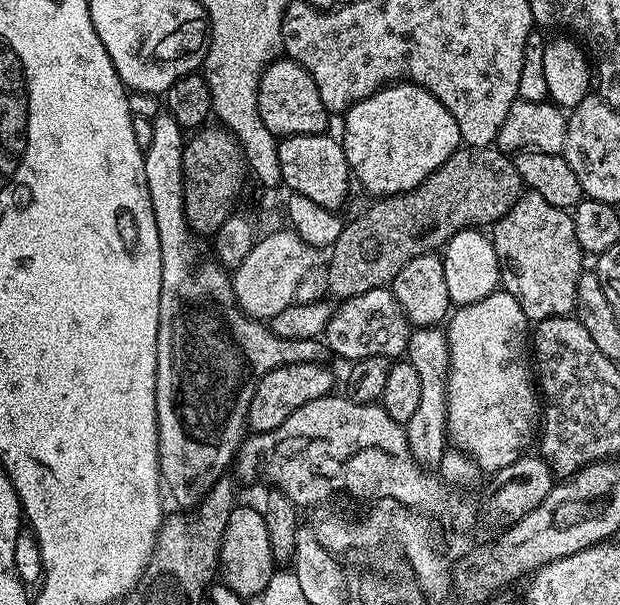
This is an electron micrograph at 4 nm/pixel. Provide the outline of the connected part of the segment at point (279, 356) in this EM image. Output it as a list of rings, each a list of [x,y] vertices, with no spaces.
[[[163,110],[155,120],[150,121],[152,126],[152,142],[144,149],[144,178],[148,178],[148,194],[152,198],[152,218],[156,218],[156,238],[160,238],[160,318],[158,319],[158,341],[156,342],[156,414],[158,415],[158,475],[165,491],[175,500],[177,507],[189,510],[199,504],[212,490],[218,480],[227,475],[226,467],[235,463],[238,450],[248,432],[246,415],[248,406],[252,402],[252,394],[256,394],[259,379],[274,368],[285,364],[313,364],[323,359],[324,344],[321,339],[316,340],[289,340],[280,338],[271,332],[263,321],[254,320],[246,316],[238,303],[234,301],[234,285],[227,269],[212,258],[209,247],[204,245],[203,237],[199,236],[188,226],[184,214],[184,190],[182,189],[182,150],[184,147],[184,129],[178,125],[176,118]]]

